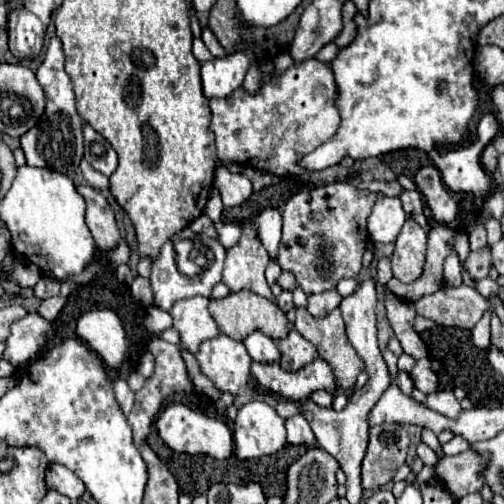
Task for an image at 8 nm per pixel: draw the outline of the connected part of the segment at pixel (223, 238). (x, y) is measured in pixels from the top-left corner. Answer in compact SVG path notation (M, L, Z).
M213 212L213 214L209 214L209 218L213 218L213 222L215 222L215 228L217 228L217 232L219 232L219 242L225 246L225 248L229 248L229 246L233 246L235 242L237 242L237 238L239 238L239 234L241 234L241 228L243 228L243 224L239 224L239 222L233 222L233 224L223 224L221 220L219 220L219 212Z

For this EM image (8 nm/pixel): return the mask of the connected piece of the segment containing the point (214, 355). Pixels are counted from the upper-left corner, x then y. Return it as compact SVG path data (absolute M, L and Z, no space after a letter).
M219 334L217 338L213 340L207 340L201 344L199 352L197 352L197 362L201 366L201 372L215 384L215 388L219 388L221 392L231 392L235 396L235 408L241 408L243 404L251 402L251 400L263 400L267 402L269 406L275 408L275 412L281 416L281 418L291 418L295 414L301 414L301 400L289 400L289 398L283 398L283 396L275 396L271 392L263 392L263 390L255 390L251 392L251 386L247 384L249 380L249 366L251 366L251 358L247 354L247 348L239 342L239 340L233 340L225 334Z

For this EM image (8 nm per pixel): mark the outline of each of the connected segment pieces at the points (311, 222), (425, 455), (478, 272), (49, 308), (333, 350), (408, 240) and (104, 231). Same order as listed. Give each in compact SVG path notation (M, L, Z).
M333 182L309 192L297 192L283 204L283 238L277 258L283 270L293 272L297 286L303 288L305 294L331 290L341 278L359 276L363 250L369 242L367 216L373 204L373 192L357 190L347 182Z
M419 442L419 446L417 446L417 456L423 460L425 466L427 466L427 464L437 464L437 462L439 462L437 454L435 454L425 442Z
M483 250L471 252L471 254L467 256L467 260L465 260L465 268L467 268L467 272L469 272L475 280L487 278L487 276L489 276L489 270L493 268L491 254L489 254L489 252L483 252Z
M55 296L55 298L47 298L41 302L41 306L37 308L37 312L41 312L41 316L45 316L49 322L54 322L60 312L61 308L67 304L65 296Z
M297 308L297 320L293 324L295 324L295 330L305 340L309 340L311 344L317 346L319 356L323 360L327 360L327 364L331 364L333 376L335 376L335 382L339 384L339 388L349 388L351 390L357 382L357 374L363 370L363 360L359 360L355 348L351 348L351 344L349 344L345 324L343 324L343 318L341 318L341 310L335 308L331 314L327 314L323 318L315 318L307 312L307 308Z
M407 220L395 242L393 252L393 276L401 282L415 282L423 274L425 266L427 232L413 220Z
M77 186L77 190L87 202L85 222L87 222L89 230L91 230L99 250L103 250L103 252L113 250L119 244L119 240L121 240L121 232L119 232L113 208L109 206L107 198L101 196L95 188Z

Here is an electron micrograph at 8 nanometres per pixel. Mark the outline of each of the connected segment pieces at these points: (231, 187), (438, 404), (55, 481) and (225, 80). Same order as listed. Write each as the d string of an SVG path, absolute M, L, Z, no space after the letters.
M225 166L217 168L213 186L217 186L217 190L223 194L225 206L237 206L237 204L245 202L251 196L251 190L253 190L251 180L247 176L233 174Z
M441 390L441 392L431 392L431 394L427 396L427 406L429 406L431 410L447 416L447 418L453 418L453 420L455 420L455 416L459 416L459 412L461 412L459 400L453 396L453 392L445 392L445 390Z
M51 464L47 468L45 482L49 490L57 490L69 498L79 498L85 492L85 484L79 480L79 476L75 476L75 472L63 468L61 464Z
M239 50L235 54L229 54L227 58L213 58L201 64L205 98L223 98L235 92L243 84L245 72L253 62L255 58L251 52Z

